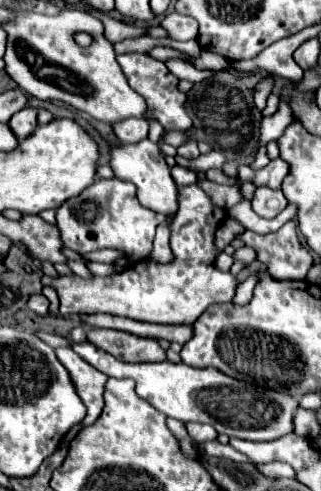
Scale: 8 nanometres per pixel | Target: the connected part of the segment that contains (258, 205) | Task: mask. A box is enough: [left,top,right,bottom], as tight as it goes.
[251,186,287,219]

